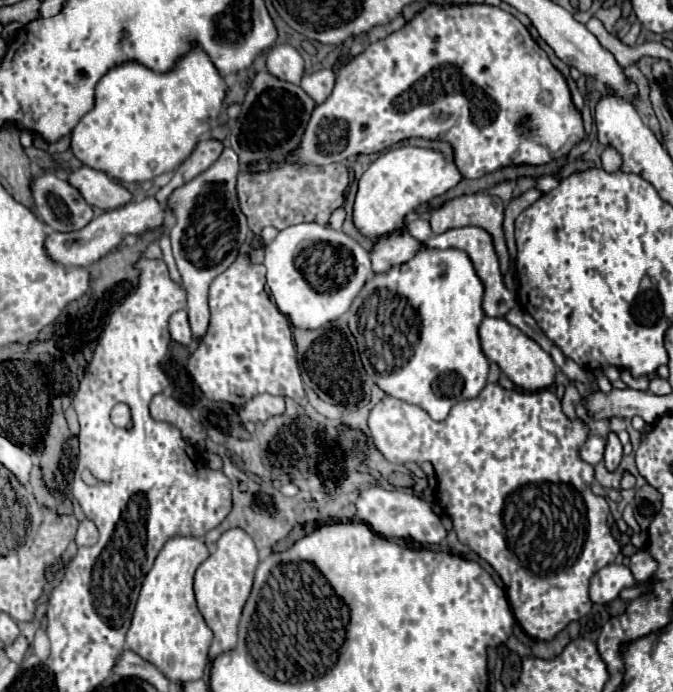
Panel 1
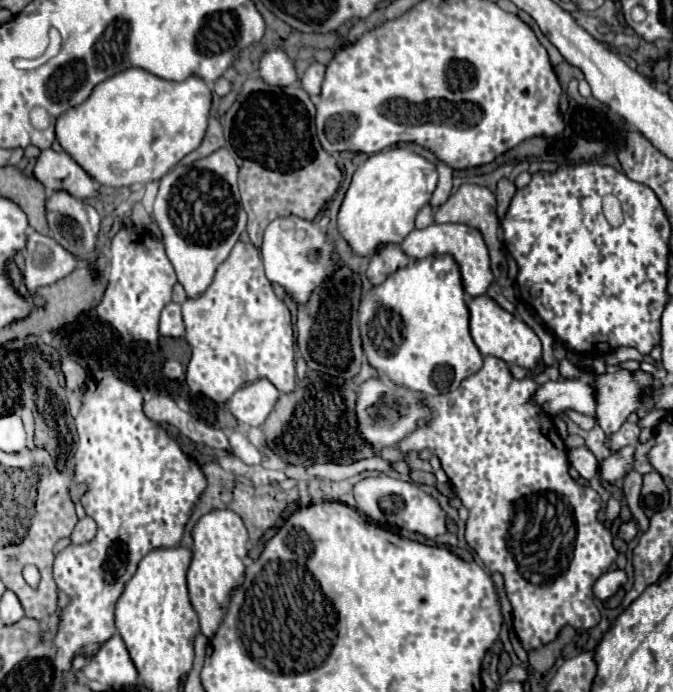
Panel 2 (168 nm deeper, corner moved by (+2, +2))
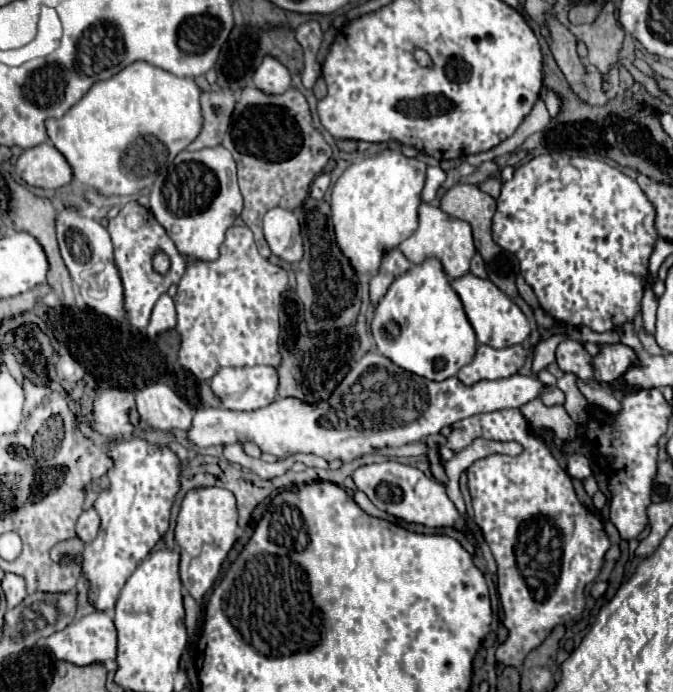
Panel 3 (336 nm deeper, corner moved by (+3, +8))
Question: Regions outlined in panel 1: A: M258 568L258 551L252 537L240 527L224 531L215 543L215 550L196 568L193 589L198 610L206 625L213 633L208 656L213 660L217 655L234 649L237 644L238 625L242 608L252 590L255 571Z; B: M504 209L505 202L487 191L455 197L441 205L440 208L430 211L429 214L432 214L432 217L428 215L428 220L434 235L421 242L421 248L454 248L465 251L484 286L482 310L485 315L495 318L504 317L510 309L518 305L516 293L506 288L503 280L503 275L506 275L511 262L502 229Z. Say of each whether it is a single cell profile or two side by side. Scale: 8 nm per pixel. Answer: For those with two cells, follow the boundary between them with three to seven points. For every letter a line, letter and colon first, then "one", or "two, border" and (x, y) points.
A: one
B: two, border (434, 234), (462, 225), (480, 226), (489, 234), (492, 240), (502, 276)

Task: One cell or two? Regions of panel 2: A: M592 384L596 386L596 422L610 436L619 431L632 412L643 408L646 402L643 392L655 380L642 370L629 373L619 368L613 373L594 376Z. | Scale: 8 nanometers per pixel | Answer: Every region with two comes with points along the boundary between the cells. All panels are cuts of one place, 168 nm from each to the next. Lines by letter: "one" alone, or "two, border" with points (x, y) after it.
A: one

